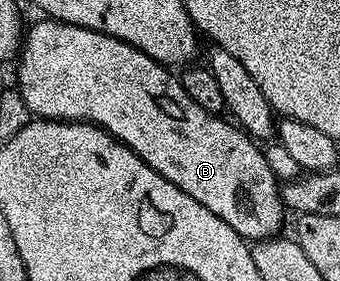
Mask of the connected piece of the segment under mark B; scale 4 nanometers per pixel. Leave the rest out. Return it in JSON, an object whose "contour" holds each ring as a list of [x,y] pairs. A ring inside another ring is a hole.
{"contour":[[[42,17],[39,20],[39,23],[31,31],[29,28],[25,32],[20,58],[17,60],[17,63],[19,63],[16,89],[24,97],[24,103],[30,107],[31,116],[40,119],[65,119],[67,121],[94,123],[98,127],[104,128],[114,138],[121,140],[126,147],[133,149],[148,166],[156,169],[156,173],[160,173],[168,181],[172,181],[172,185],[176,185],[184,193],[188,193],[188,197],[200,201],[200,205],[204,205],[204,209],[216,213],[216,217],[220,217],[220,221],[232,225],[232,229],[236,229],[236,233],[247,241],[273,239],[281,232],[278,230],[282,227],[284,204],[279,179],[273,175],[272,169],[268,167],[268,161],[265,160],[263,155],[263,148],[251,136],[247,135],[241,127],[235,125],[229,118],[222,115],[213,115],[205,111],[200,105],[196,105],[196,101],[192,101],[192,97],[188,97],[188,93],[184,93],[181,78],[171,68],[162,66],[152,57],[145,55],[140,49],[136,49],[116,37],[93,31],[87,27],[77,27],[71,23],[64,23],[49,17]]]}

